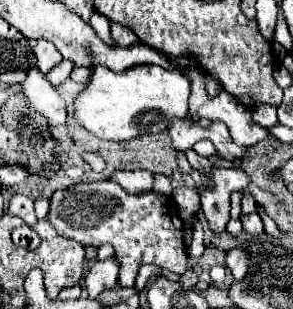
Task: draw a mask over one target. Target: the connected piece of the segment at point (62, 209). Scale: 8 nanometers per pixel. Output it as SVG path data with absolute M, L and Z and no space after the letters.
M115 181L79 183L73 189L53 193L49 221L57 229L57 233L61 233L63 237L69 237L73 241L79 241L81 245L101 247L103 243L111 243L115 249L117 263L119 263L119 285L121 287L135 285L135 277L137 277L137 271L141 265L157 265L157 267L173 271L173 273L187 271L187 249L183 243L183 221L177 215L177 205L171 195L161 195L155 191L131 195Z

